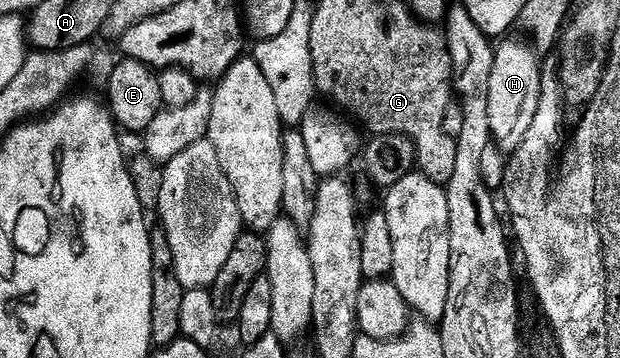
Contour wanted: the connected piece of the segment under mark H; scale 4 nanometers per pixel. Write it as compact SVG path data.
M505 39L496 46L491 67L491 83L487 91L487 115L491 119L492 144L502 153L512 155L527 137L527 130L539 111L539 95L543 69L537 66L537 57L529 45Z

